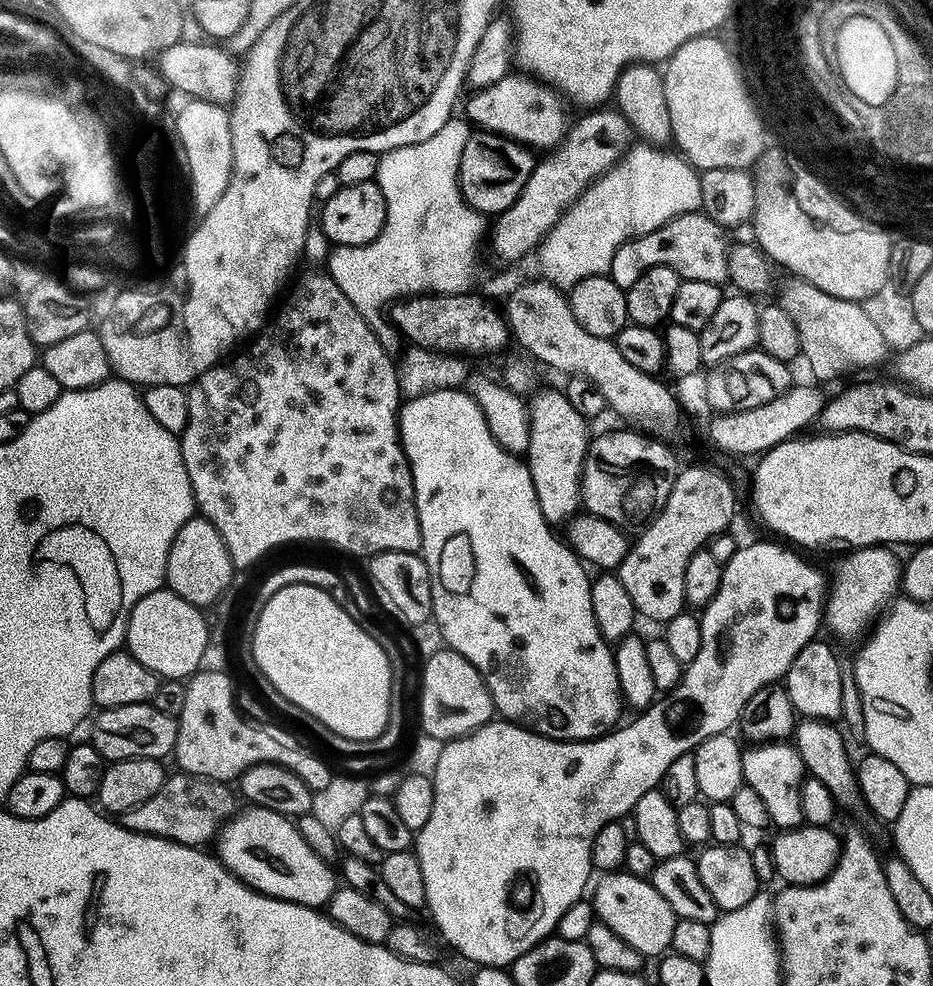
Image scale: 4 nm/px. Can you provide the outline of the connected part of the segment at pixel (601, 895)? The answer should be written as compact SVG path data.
M626 870L618 872L606 872L599 877L600 881L595 884L590 892L590 901L595 912L595 919L599 923L610 926L610 930L614 930L614 934L618 934L624 941L630 942L630 946L634 946L634 950L638 950L645 958L659 958L669 951L672 947L672 939L674 938L674 926L678 917L674 914L674 910L670 910L670 902L666 902L666 898L662 898L662 894L658 894L658 890L654 890L651 879L643 876L635 876Z

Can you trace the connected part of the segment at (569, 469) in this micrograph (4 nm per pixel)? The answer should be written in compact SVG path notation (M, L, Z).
M544 388L533 391L528 405L528 451L526 463L534 482L534 494L542 514L553 526L563 525L581 507L580 471L590 439L589 421L570 406L563 391Z

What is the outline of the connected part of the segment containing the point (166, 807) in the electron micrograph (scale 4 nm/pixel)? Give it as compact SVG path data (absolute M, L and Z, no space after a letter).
M174 772L165 779L161 790L154 797L148 798L141 806L121 813L120 823L131 832L147 836L162 837L174 840L176 844L192 847L204 846L204 843L215 841L220 829L236 815L238 796L222 780L211 780L205 776Z

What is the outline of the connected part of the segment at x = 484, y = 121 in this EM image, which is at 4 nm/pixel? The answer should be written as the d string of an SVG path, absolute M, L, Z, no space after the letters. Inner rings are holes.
M509 74L494 82L494 86L473 91L471 95L468 100L467 119L477 129L496 132L499 136L508 136L533 150L555 149L568 133L569 105L565 97L561 96L551 84L545 84L535 76Z

